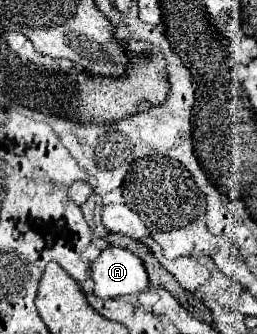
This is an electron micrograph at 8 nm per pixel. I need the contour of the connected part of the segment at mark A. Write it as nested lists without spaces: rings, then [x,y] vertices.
[[[108,246],[90,266],[90,276],[94,280],[94,296],[116,298],[126,294],[136,294],[148,288],[148,274],[142,260],[118,246]]]

